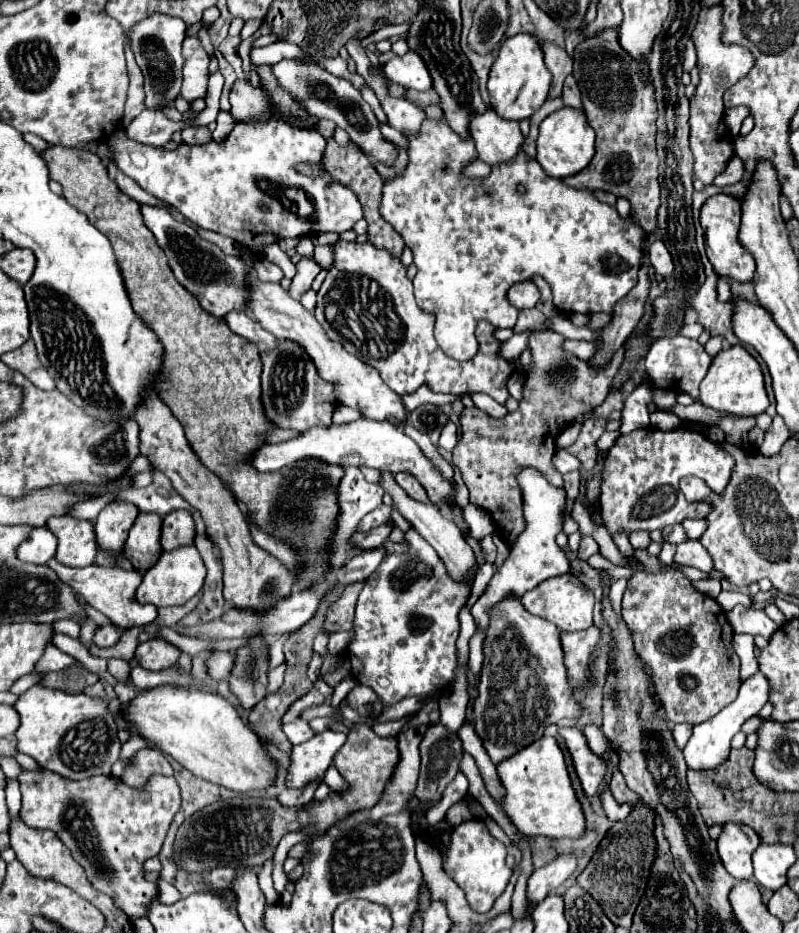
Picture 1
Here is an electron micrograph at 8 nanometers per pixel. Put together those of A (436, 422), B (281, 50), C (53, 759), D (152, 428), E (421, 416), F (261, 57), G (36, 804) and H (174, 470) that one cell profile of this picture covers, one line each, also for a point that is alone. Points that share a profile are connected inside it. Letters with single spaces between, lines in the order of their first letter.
A E
B F
C
D H
G

